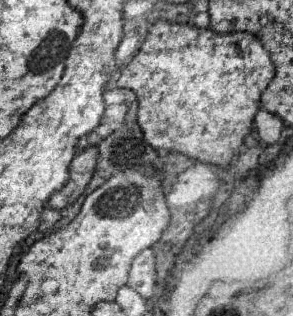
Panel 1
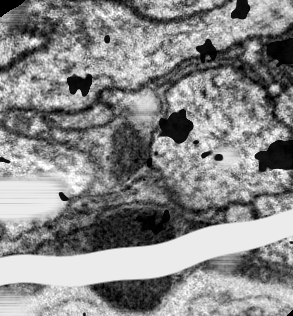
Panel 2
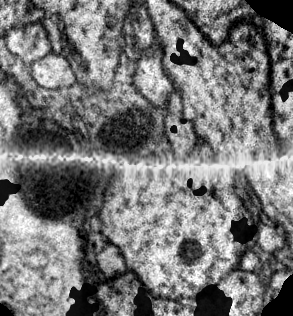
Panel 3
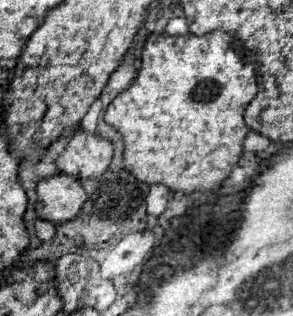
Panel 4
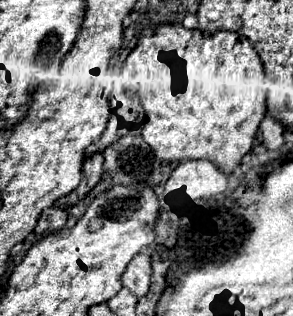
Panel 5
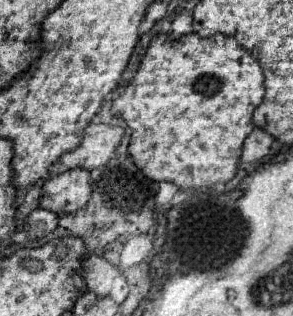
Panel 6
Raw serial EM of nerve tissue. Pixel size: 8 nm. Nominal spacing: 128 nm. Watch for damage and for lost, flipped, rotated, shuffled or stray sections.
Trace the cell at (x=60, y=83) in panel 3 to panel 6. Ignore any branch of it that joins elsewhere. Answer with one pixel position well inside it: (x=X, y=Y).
(x=103, y=279)

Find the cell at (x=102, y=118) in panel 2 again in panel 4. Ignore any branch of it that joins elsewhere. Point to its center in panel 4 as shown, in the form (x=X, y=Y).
(x=60, y=198)

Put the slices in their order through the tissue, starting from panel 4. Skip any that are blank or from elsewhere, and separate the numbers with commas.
4, 6, 3, 2, 5, 1

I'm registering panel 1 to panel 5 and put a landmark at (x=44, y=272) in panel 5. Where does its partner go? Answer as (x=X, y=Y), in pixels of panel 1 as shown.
(x=38, y=272)

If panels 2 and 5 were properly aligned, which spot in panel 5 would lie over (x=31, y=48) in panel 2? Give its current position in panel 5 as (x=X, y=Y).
(x=7, y=176)

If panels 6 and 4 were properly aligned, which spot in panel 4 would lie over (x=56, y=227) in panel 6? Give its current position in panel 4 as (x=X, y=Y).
(x=53, y=231)

